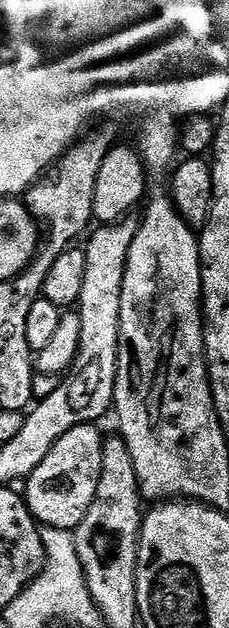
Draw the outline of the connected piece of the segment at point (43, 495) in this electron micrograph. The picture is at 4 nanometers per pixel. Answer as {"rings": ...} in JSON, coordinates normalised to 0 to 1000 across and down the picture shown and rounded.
{"rings":[[[397,675],[288,686],[288,693],[218,712],[218,725],[201,725],[201,731],[183,731],[183,737],[166,737],[166,744],[118,760],[122,811],[188,841],[328,846],[341,833],[376,826],[376,814],[393,814],[393,801],[410,801],[410,788],[428,788],[428,769],[445,763],[459,691],[419,683],[432,682]]]}

